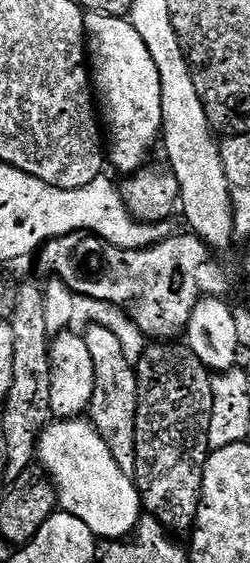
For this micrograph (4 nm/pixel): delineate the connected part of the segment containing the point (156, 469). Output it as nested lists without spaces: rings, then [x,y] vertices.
[[[159,340],[148,345],[135,366],[135,377],[139,379],[139,403],[135,417],[135,447],[137,464],[133,481],[139,490],[142,509],[158,520],[172,535],[186,535],[195,525],[199,511],[199,497],[203,491],[203,473],[209,447],[210,420],[215,411],[215,390],[212,375],[190,346],[171,340]]]

